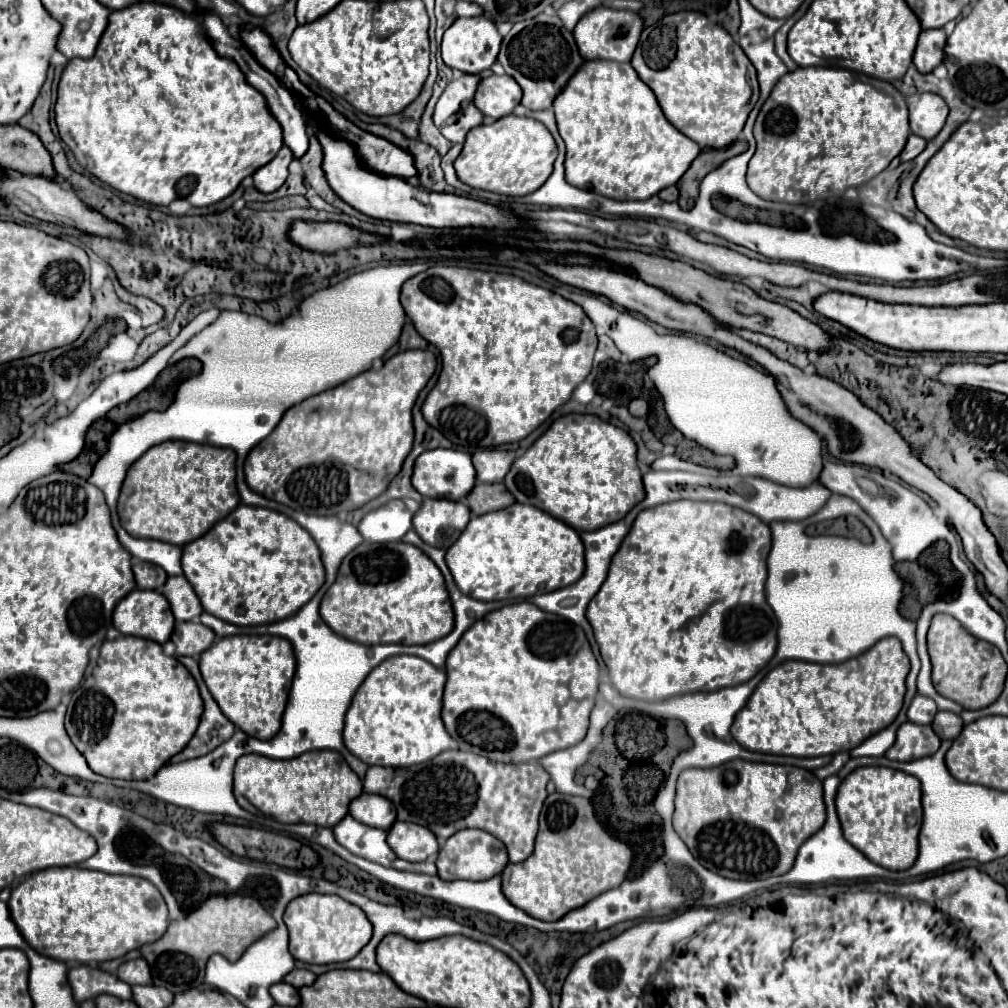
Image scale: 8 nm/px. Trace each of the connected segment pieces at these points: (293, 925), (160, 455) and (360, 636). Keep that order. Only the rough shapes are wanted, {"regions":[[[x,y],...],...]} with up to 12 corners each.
{"regions":[[[299,896],[283,918],[291,956],[351,960],[371,940],[365,912],[339,896]],[[163,442],[127,472],[121,526],[183,546],[239,506],[235,452]],[[401,540],[347,554],[321,604],[359,644],[429,644],[455,614]]]}

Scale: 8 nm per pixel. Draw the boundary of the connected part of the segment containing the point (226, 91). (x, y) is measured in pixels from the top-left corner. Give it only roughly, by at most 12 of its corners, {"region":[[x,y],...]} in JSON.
{"region":[[111,12],[55,122],[137,200],[227,198],[283,146],[195,16]]}

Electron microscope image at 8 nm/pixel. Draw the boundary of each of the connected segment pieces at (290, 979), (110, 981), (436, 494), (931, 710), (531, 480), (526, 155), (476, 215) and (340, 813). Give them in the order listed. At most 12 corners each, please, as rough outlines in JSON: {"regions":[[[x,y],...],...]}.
{"regions":[[[293,970],[285,982],[303,988],[315,982],[315,974],[309,970]],[[85,964],[69,970],[77,1002],[111,994],[131,1000],[131,986]],[[423,452],[413,486],[425,498],[467,498],[471,454]],[[917,694],[907,710],[915,724],[931,724],[935,702]],[[567,414],[507,490],[577,532],[645,498],[633,438]],[[509,114],[469,130],[459,180],[505,196],[547,182],[557,144]],[[315,118],[333,192],[381,220],[431,228],[517,228],[521,220],[459,194],[369,170]],[[333,750],[247,754],[235,798],[287,824],[333,828],[363,792]]]}

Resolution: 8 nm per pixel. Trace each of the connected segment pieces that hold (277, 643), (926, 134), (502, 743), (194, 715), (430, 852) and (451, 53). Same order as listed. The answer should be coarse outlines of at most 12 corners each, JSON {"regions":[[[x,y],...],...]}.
{"regions":[[[279,636],[219,638],[199,662],[247,736],[281,728],[297,668]],[[913,94],[907,106],[913,134],[931,140],[949,108],[939,94]],[[531,602],[449,654],[459,750],[539,760],[587,734],[599,662]],[[153,640],[103,642],[65,728],[93,772],[153,778],[197,682]],[[395,822],[387,844],[407,862],[439,852],[431,830]],[[485,16],[457,18],[443,34],[449,68],[479,74],[497,60],[501,34]]]}

